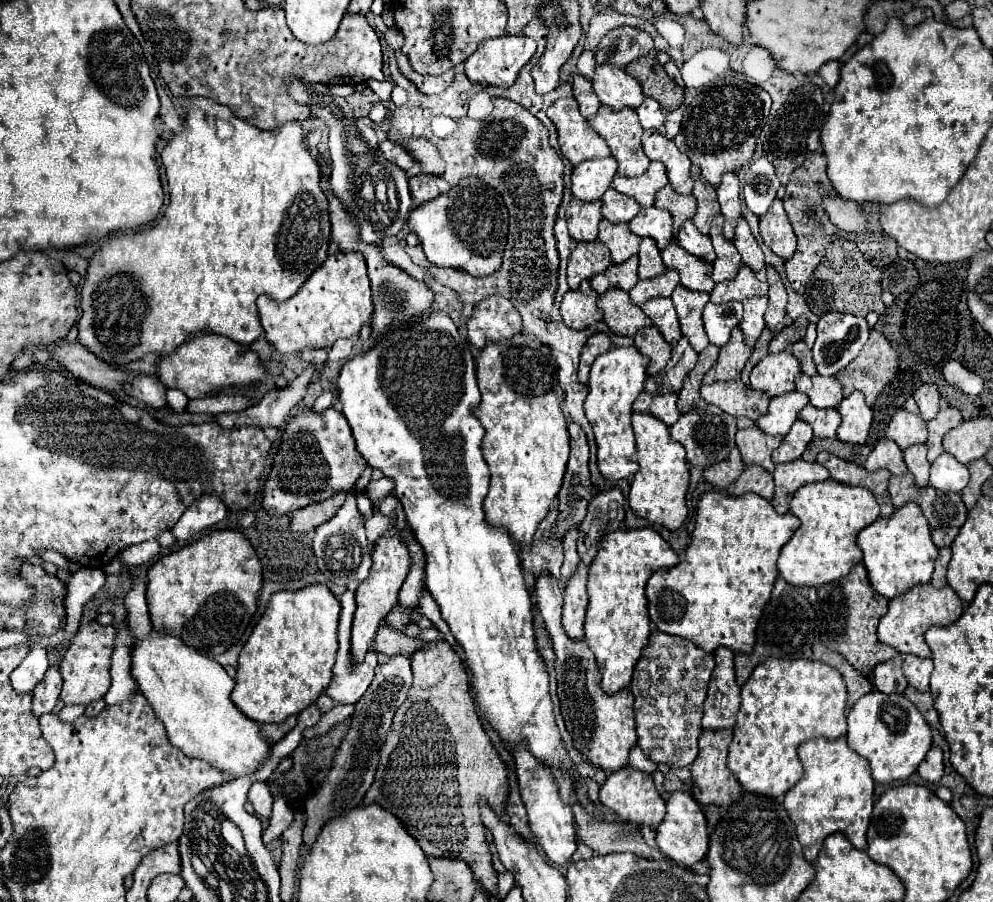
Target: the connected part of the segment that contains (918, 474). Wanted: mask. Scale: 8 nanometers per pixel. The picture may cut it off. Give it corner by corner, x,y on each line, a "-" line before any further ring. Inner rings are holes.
913,445
903,451
903,457
907,469
915,475
917,487
925,487
929,481
929,467
931,467
931,463
927,461
927,445

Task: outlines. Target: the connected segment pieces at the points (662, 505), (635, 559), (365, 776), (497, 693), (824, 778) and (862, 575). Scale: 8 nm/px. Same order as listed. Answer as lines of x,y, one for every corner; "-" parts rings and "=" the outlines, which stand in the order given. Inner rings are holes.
633,413
631,419
637,439
635,459
641,465
641,469
631,483
629,505
637,517
647,519
651,523
659,523
669,531
677,531
687,517
685,495
689,487
689,463
685,459
685,449
681,443
671,439
667,427
653,415
=
619,529
603,537
601,551
589,567
589,607
585,619
585,641
595,653
597,665
603,675
601,687
607,695
629,687
641,651
649,643
651,619
647,613
645,597
645,585
649,577
655,571
675,567
677,563
677,553
655,529
=
391,657
389,663
379,665
375,669
375,679
371,681
367,693
357,701
351,729
347,731
335,761
333,769
327,775
327,781
321,785
321,789
307,799
305,803
305,829
303,829
303,845
305,851
311,849
313,841
321,833
323,825
329,823
335,817
341,817
343,813
349,813
351,809
359,807
369,785
373,783
375,769
379,765
379,747
385,743
387,731
393,723
393,715
397,707
407,699
407,691
411,687
411,661
407,657
=
435,311
431,317
423,319
423,325
417,325
417,329
389,331
373,349
349,359
339,373
337,391
357,451
373,469
381,469
383,475
391,477
397,485
395,495
403,505
407,523
425,549
425,587
437,601
453,637
465,649
467,665
473,673
475,699
485,719
511,747
527,741
529,751
541,759
549,771
571,773
571,761
563,749
553,717
549,675
535,643
531,595
527,597
519,555
507,529
489,525
483,513
483,499
491,475
481,453
483,427
473,415
479,403
479,389
469,341
463,343
447,313
=
845,737
839,739
811,739
799,747
803,763
803,777
785,793
783,807
795,823
797,839
803,845
803,855
809,863
817,861
817,853
831,833
843,833
853,847
865,849
865,833
873,809
873,777
869,763
849,749
=
857,563
847,577
819,587
817,595
819,597
813,607
815,607
817,619
823,621
823,625
819,625
819,631
821,631
819,637
827,649
841,653
863,675
869,675
879,663
891,661
897,655
893,647
883,645
877,639
877,623
887,613
889,601
871,587
867,579
867,569
863,563

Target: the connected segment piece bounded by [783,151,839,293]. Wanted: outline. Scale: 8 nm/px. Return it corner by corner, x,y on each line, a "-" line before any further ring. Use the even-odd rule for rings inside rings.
809,151
805,155
803,165
793,171
793,175
791,175
789,183
787,183
785,197
783,197
785,211
789,215
789,221
791,221
793,229
795,229
795,235
797,235
797,251
793,253
791,259
785,261
785,275
787,275
791,287
797,293
803,293
811,273
815,271
815,267
823,259
827,245
831,245
839,237
839,229
829,221
829,217
827,217
827,213
823,211
823,205
821,205
821,189
831,187
825,169
827,169
825,155

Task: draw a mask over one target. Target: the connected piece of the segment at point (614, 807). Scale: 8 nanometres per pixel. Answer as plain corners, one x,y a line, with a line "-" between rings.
623,767
621,771
607,775
607,781
599,791
599,801
605,807
609,807
615,815
619,815
621,821
631,823
635,827
657,829
659,821
665,817
665,801
657,793
653,777
649,773
643,773
643,771
637,771
631,767

